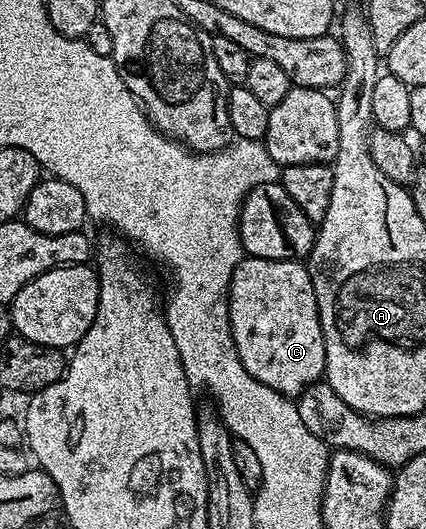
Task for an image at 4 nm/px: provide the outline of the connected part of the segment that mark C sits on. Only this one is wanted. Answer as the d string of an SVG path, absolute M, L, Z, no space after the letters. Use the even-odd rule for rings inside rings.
M241 257L228 285L228 323L246 372L250 372L254 380L266 384L266 388L274 388L285 396L298 396L306 387L324 378L326 344L307 265L296 260Z

